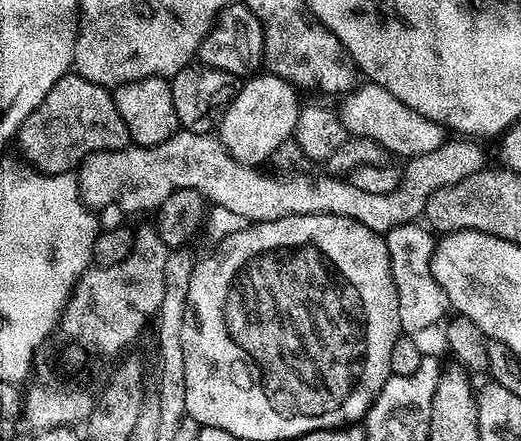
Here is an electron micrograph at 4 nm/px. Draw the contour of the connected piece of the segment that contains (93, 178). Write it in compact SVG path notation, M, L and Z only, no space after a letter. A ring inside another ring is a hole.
M186 130L172 134L163 144L138 146L130 144L124 150L100 150L89 154L76 171L81 200L90 211L99 212L107 204L115 204L127 212L156 211L157 207L176 190L197 190L206 203L228 208L239 216L247 216L250 224L279 220L292 214L334 214L355 220L376 234L385 235L399 224L417 222L424 215L427 200L439 188L459 184L475 172L486 169L485 150L480 141L469 136L446 140L435 152L415 156L404 163L395 192L374 196L362 192L341 176L270 176L258 167L235 161L213 134L192 134Z

